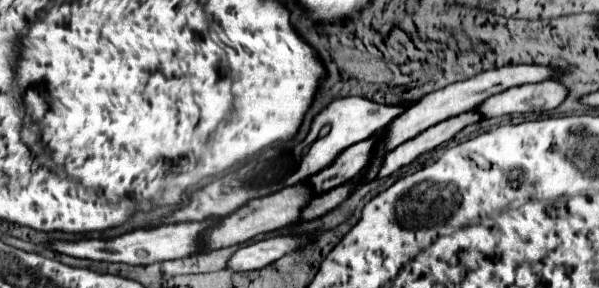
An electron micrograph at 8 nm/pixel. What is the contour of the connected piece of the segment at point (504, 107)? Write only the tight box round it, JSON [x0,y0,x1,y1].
[478,80,568,118]

